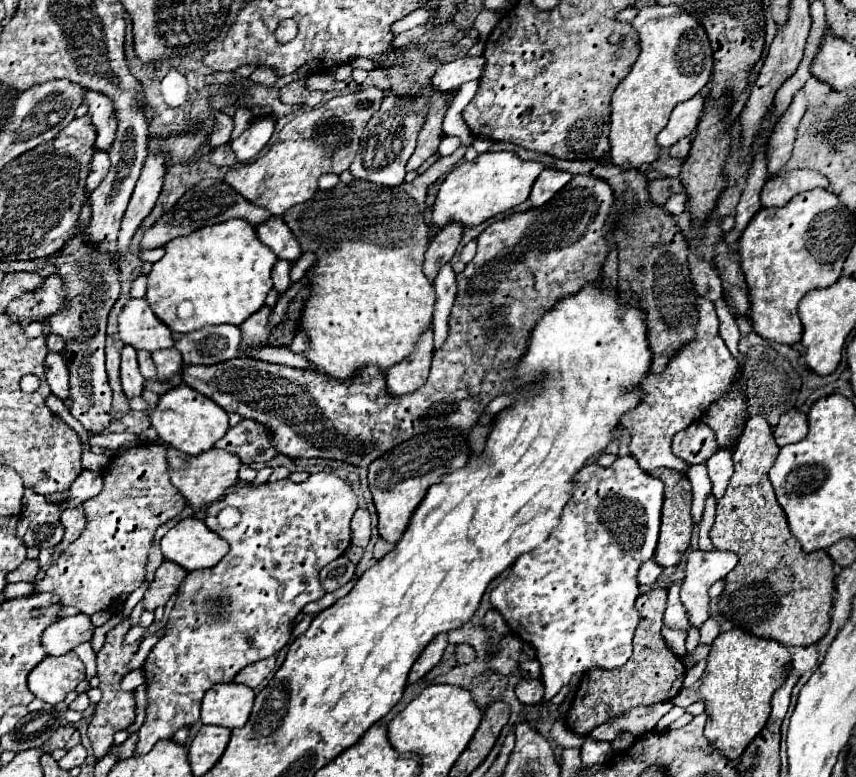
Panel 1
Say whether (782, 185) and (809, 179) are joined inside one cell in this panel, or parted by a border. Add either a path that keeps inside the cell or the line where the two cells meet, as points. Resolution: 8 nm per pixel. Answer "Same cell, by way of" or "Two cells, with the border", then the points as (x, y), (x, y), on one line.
Same cell, by way of (795, 177)

